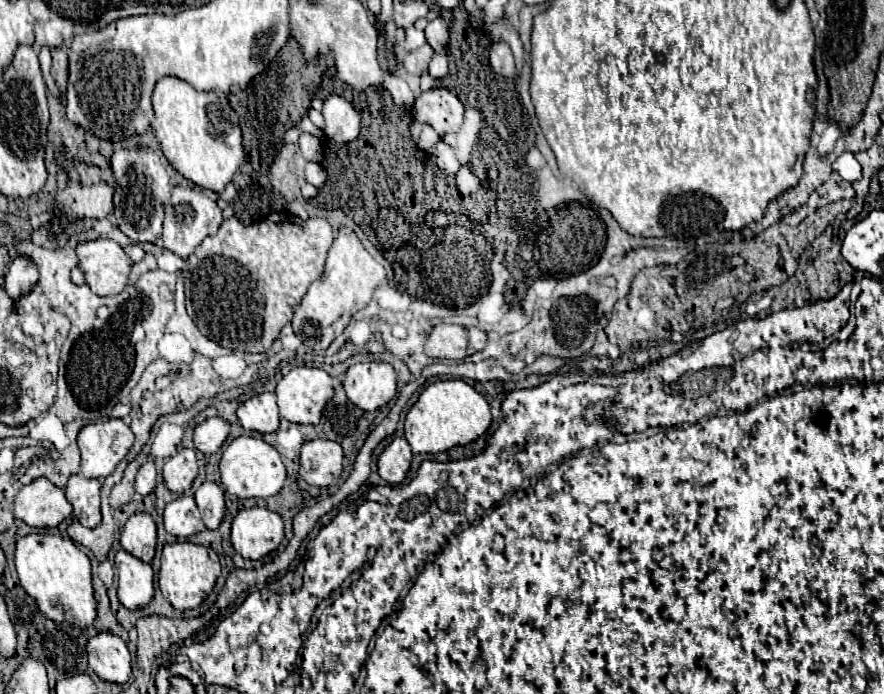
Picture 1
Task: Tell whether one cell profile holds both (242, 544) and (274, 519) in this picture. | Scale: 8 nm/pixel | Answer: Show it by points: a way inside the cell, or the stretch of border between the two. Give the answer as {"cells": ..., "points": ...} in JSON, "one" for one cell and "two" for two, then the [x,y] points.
{"cells":"one","points":[[244,541]]}

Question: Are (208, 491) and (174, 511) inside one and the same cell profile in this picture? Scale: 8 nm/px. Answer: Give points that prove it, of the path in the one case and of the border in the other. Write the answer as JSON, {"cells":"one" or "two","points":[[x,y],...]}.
{"cells":"two","points":[[194,496],[197,506],[199,507],[199,512],[204,527],[206,529]]}

